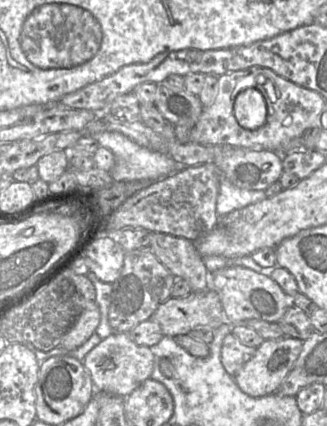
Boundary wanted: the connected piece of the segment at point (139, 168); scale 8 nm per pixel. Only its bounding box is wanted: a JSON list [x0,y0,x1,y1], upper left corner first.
[90,131,186,182]

